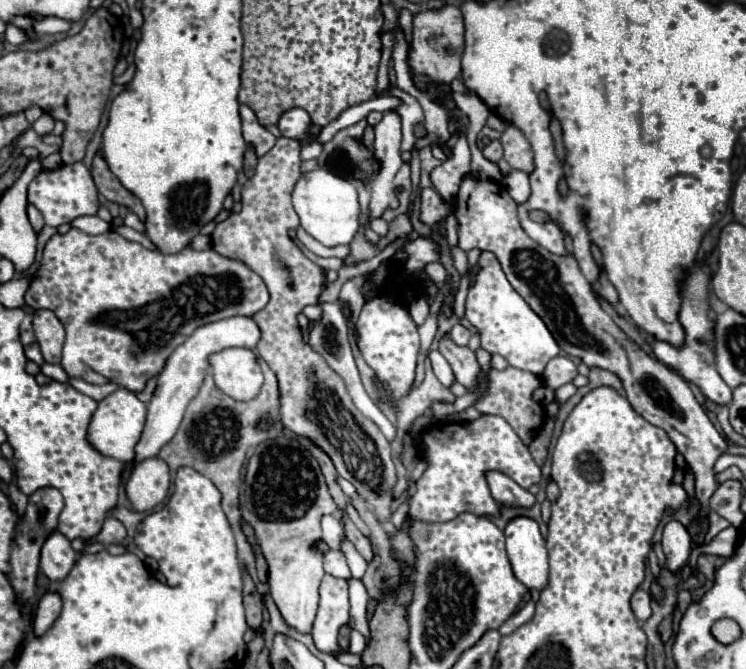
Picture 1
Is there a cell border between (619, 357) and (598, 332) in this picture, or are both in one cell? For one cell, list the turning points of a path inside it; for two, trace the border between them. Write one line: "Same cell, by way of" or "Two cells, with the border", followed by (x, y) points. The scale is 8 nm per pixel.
Same cell, by way of (610, 344)

